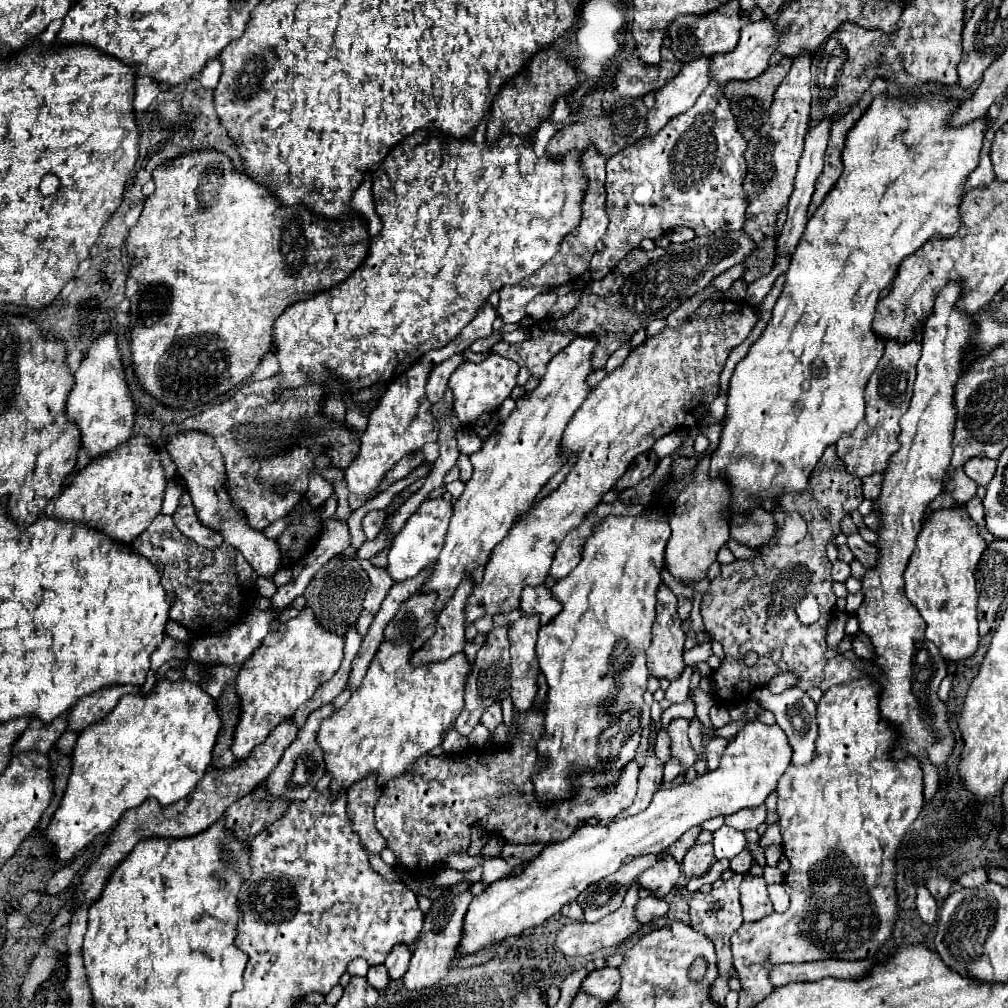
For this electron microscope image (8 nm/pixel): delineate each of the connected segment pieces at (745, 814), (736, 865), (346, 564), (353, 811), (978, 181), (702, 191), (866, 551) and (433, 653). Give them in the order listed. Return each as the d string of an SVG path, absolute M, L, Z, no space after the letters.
M763 804L759 808L745 808L745 810L739 810L731 816L727 816L725 824L743 832L749 828L757 828L761 822L765 822L765 816L767 816L767 808Z
M743 848L735 858L731 858L731 870L737 874L747 874L747 870L753 866L753 854L749 848Z
M331 558L311 580L307 590L303 592L305 608L309 608L315 616L315 620L325 628L339 636L347 634L347 628L355 624L359 614L363 612L363 598L369 588L369 576L361 568L361 564L355 558Z
M367 776L347 790L347 816L369 856L379 854L385 848L385 838L377 832L373 820L373 806L379 798L379 792L381 788L375 784L375 776Z
M989 144L983 146L981 150L981 160L977 164L977 168L971 172L971 176L967 176L967 184L965 188L985 188L991 180L995 180L995 174L993 174L993 164L991 164L991 158L989 158Z
M711 82L697 98L693 108L675 116L667 126L657 132L657 136L653 136L651 140L641 140L639 144L631 144L623 148L617 156L607 160L605 194L609 228L599 240L597 252L591 258L591 280L601 280L603 276L607 276L631 248L641 244L643 238L657 240L679 226L689 226L691 230L695 230L697 236L707 236L717 230L741 230L747 208L745 192L741 188L743 176L747 172L743 158L745 148L747 142L737 132L729 100L723 96L719 84Z
M853 534L847 538L847 546L851 548L851 552L855 554L855 558L865 566L865 568L873 568L873 564L879 558L879 548L873 544L867 544L859 534Z
M469 578L459 584L453 598L447 602L447 606L441 610L441 614L437 618L435 634L417 652L413 652L411 666L443 662L449 656L463 650L463 646L465 646L463 608L465 608L465 602L467 602L471 588L473 588L473 584Z

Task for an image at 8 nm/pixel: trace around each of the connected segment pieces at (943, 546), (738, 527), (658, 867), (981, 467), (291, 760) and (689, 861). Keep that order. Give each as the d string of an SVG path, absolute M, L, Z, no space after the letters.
M965 510L933 512L917 536L915 552L905 570L905 596L919 610L927 628L925 638L931 640L947 662L963 662L979 648L977 630L977 590L975 568L987 548L979 536L975 522Z
M753 508L751 514L743 520L741 516L735 516L731 520L731 538L751 548L761 548L763 544L767 544L775 536L775 532L775 518L763 508Z
M663 858L639 876L639 886L649 890L655 898L665 898L675 888L679 874L679 864L673 858Z
M971 458L963 466L965 474L973 478L979 486L987 486L991 482L991 476L995 476L995 468L997 468L997 462L989 458Z
M327 704L325 708L319 708L319 712L311 714L311 718L307 718L307 724L299 730L295 742L291 742L291 746L285 750L283 758L279 760L279 764L273 768L273 772L267 776L265 784L267 784L267 794L271 798L277 798L279 796L285 796L283 800L287 800L289 804L291 802L297 802L297 800L307 800L307 796L311 796L315 784L321 780L321 776L325 774L325 768L323 768L323 752L317 744L317 732L319 732L319 726L321 722L333 714L333 704Z
M695 844L687 850L681 866L687 878L695 878L695 876L703 876L711 864L715 862L713 856L713 846L711 844Z

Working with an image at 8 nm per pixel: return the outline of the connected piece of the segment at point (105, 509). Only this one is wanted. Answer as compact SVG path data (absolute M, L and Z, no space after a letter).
M133 436L123 446L79 470L73 482L59 494L51 516L65 522L83 522L115 542L129 544L161 512L165 486L165 470L155 446L147 436Z

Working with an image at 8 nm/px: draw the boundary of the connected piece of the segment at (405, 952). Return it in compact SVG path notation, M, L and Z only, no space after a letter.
M395 946L385 960L385 968L389 972L389 978L401 980L409 968L409 960L411 960L411 950L407 946L399 946L399 948Z

